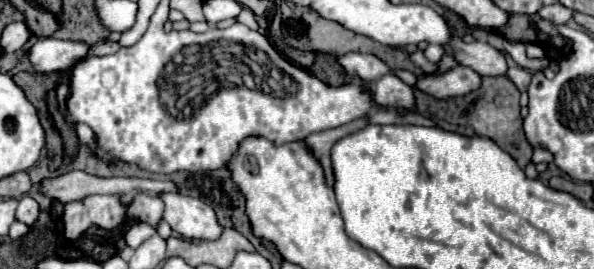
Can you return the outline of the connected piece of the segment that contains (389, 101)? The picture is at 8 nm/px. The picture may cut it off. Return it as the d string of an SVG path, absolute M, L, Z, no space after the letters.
M386 73L374 85L374 101L380 107L404 111L404 109L414 107L414 91L394 73Z

